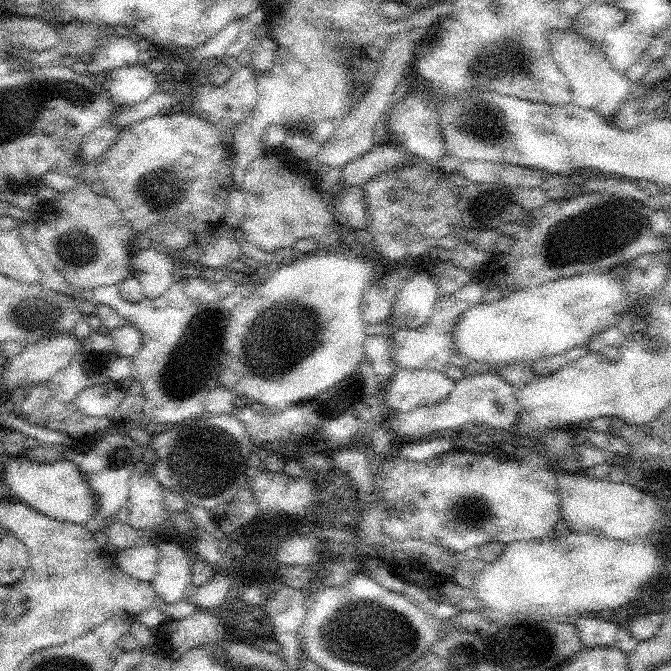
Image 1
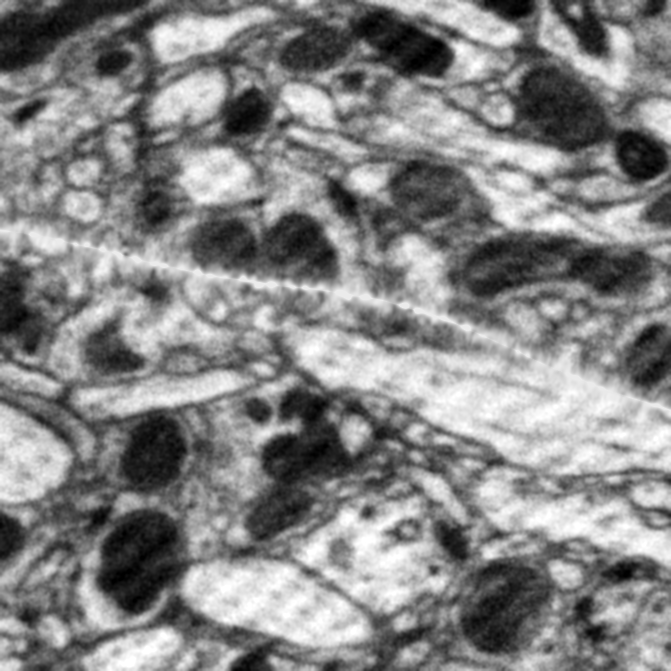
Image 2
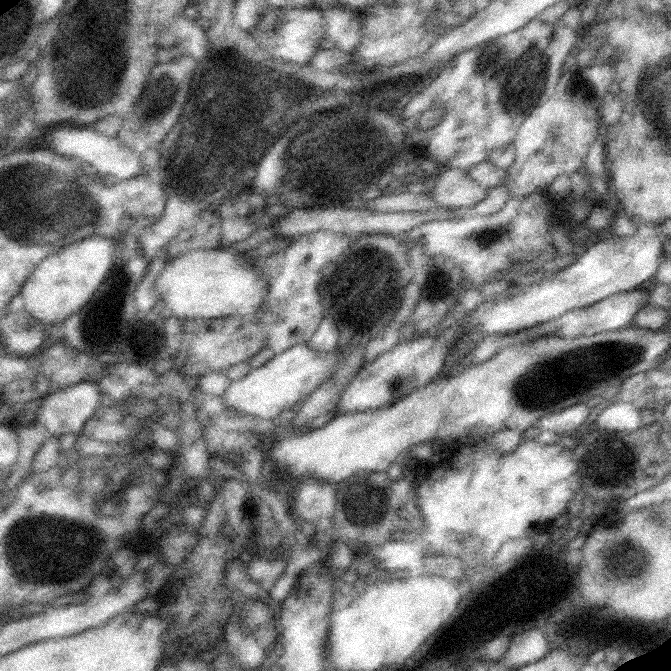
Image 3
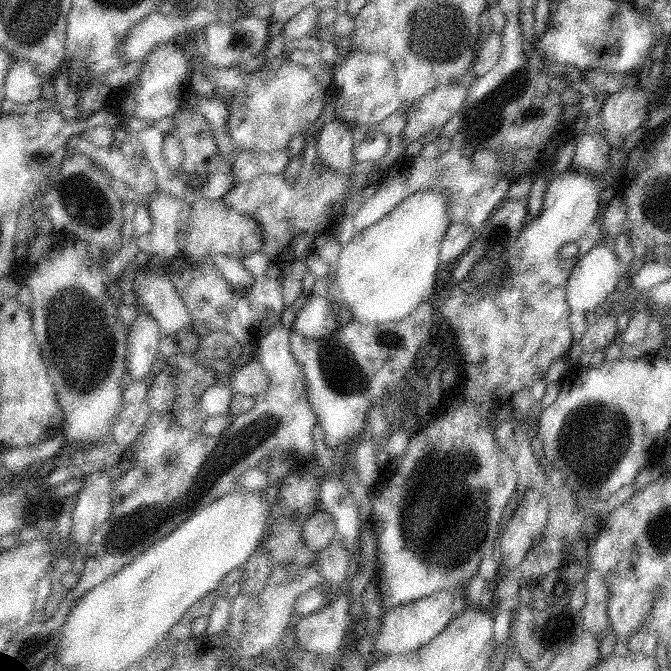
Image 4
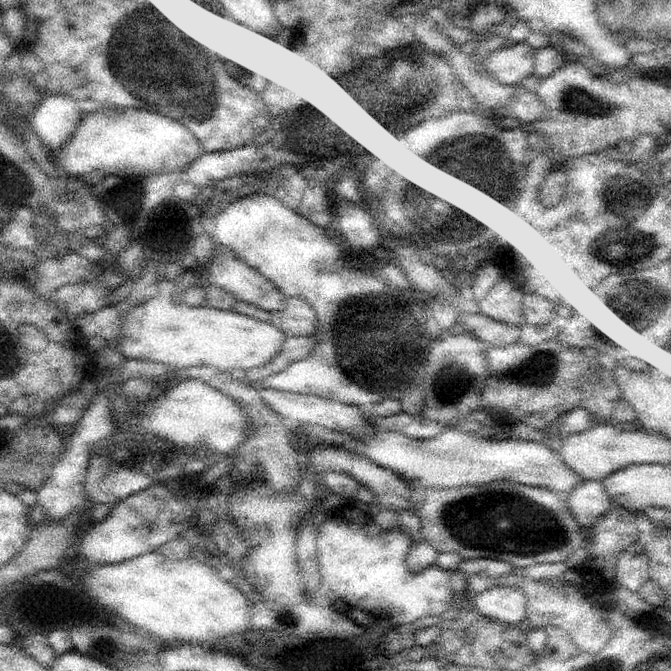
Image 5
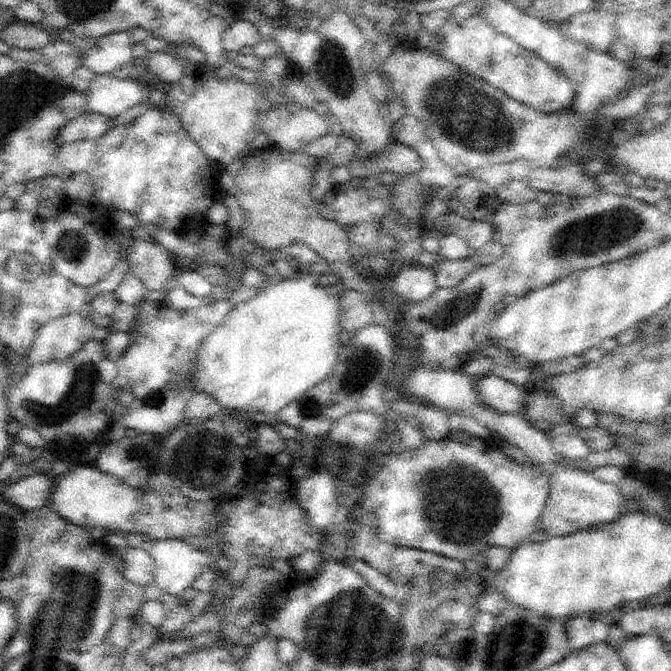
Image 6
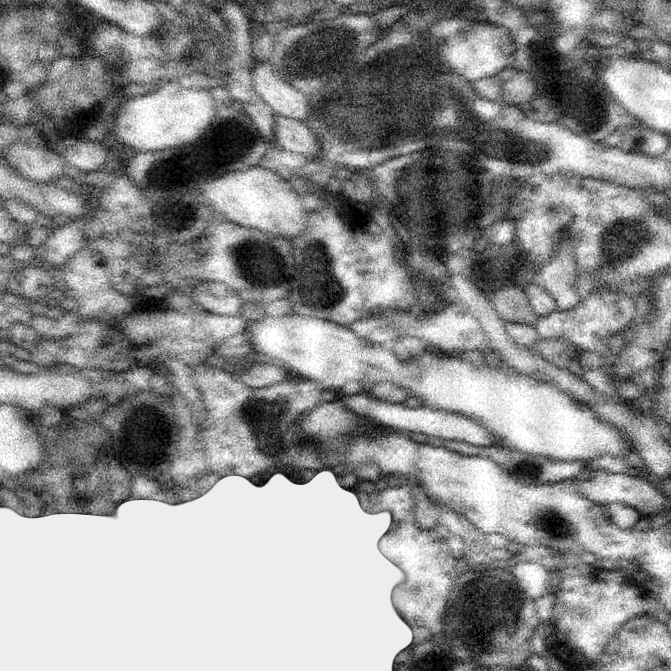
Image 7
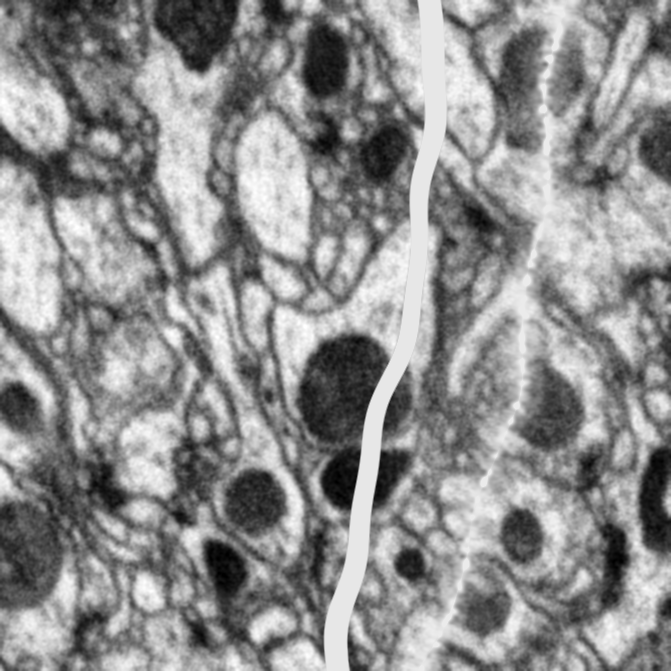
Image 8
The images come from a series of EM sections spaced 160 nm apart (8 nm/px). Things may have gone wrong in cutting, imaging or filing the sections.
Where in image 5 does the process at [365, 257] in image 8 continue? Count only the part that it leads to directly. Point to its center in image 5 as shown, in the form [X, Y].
[230, 271]

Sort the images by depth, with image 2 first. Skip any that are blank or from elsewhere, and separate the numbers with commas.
2, 7, 3, 5, 8, 1, 6, 4

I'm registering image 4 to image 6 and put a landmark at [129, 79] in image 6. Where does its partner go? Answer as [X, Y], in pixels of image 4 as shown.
[189, 59]

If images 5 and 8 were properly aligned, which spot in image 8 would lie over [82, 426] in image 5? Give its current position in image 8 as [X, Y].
[162, 143]

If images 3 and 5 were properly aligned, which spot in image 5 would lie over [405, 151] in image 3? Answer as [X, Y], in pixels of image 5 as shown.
[489, 238]

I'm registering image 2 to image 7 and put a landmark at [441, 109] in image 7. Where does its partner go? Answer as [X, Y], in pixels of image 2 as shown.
[437, 117]

